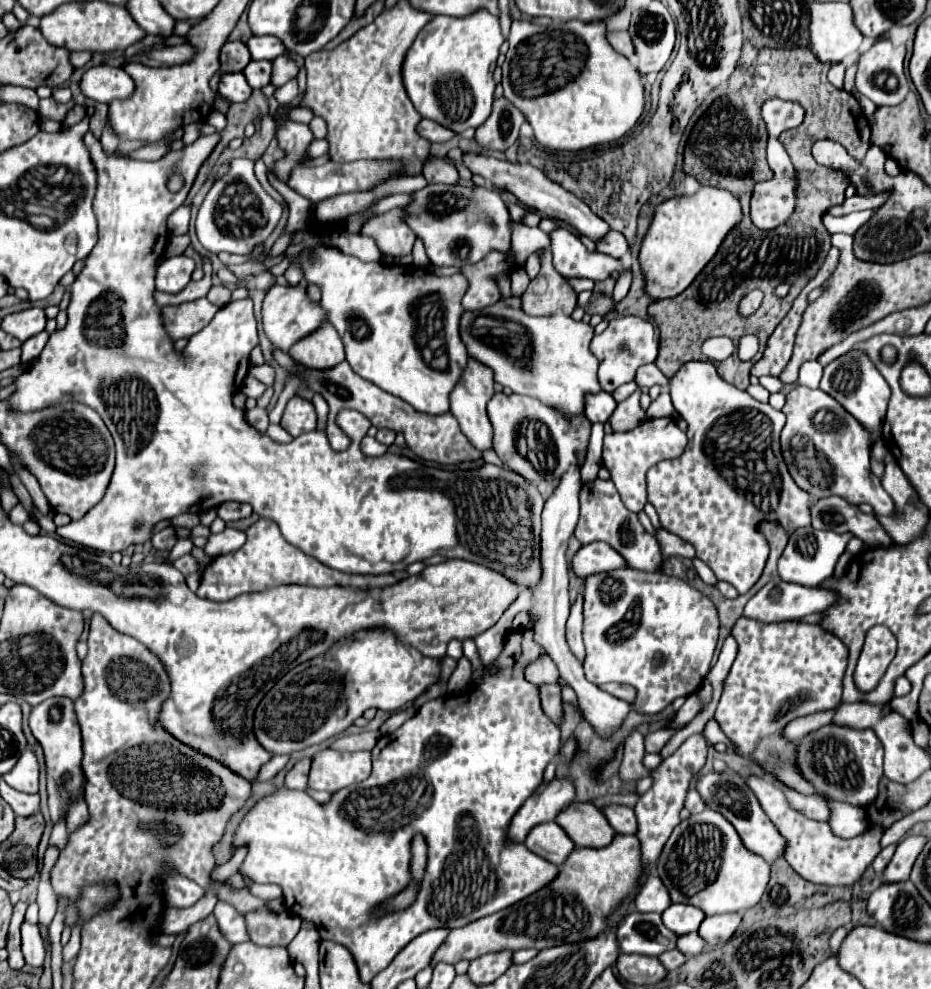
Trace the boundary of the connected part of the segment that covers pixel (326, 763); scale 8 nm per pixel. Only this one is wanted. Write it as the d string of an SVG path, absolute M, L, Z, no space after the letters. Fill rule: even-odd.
M323 749L313 755L309 787L317 791L339 791L367 779L371 773L371 751L337 753Z

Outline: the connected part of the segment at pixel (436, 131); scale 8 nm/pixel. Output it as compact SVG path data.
M421 119L421 123L417 125L417 131L419 131L421 137L425 137L431 143L449 141L449 139L453 139L457 135L455 131L449 131L447 127L441 127L435 121L431 121L431 119Z

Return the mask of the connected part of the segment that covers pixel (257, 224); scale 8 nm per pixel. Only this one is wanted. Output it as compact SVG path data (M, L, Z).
M233 159L231 171L215 181L211 191L207 193L195 221L195 231L199 237L199 243L211 251L211 253L237 253L237 255L249 255L257 245L261 245L277 227L283 207L273 201L261 183L257 181L253 167L253 159Z

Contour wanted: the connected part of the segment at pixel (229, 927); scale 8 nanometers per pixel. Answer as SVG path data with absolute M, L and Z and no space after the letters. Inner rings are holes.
M218 901L213 914L217 919L223 937L229 943L239 943L239 941L247 941L249 939L247 937L245 918L233 906L223 901Z

